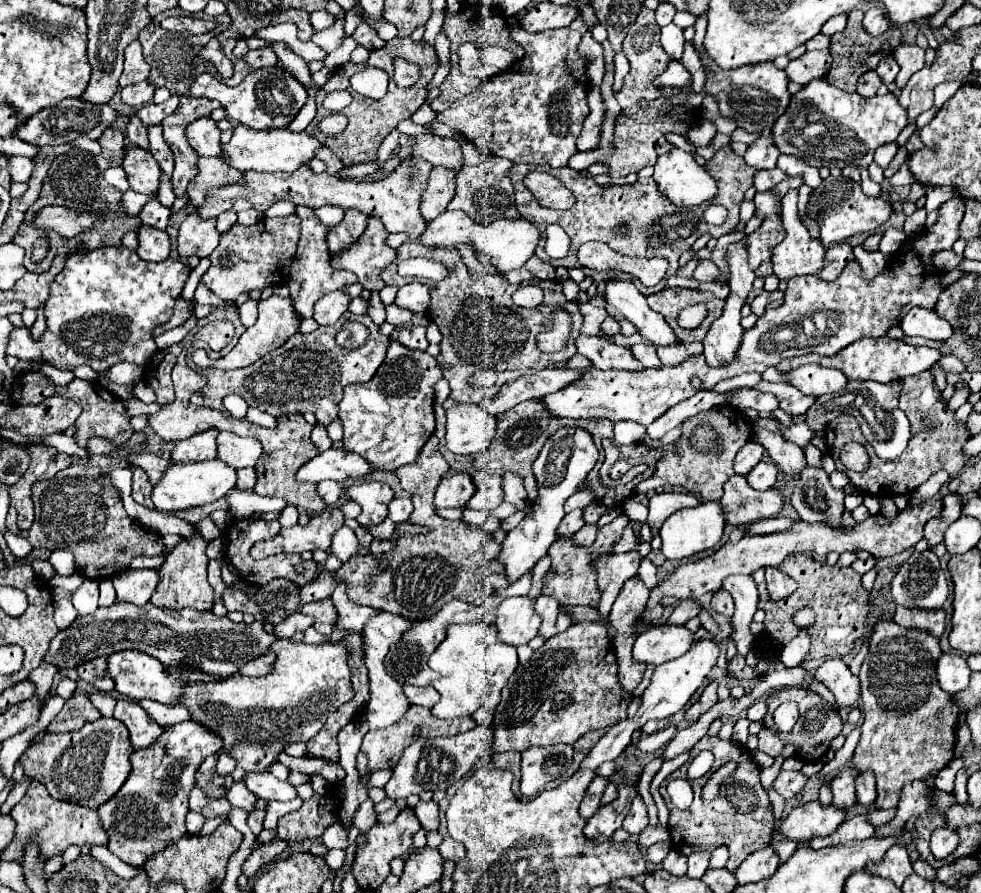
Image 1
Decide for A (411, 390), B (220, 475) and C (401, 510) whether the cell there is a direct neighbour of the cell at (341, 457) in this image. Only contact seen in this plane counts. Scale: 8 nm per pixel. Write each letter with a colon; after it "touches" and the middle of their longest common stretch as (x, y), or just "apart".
A: touches (360, 457)
B: apart
C: apart

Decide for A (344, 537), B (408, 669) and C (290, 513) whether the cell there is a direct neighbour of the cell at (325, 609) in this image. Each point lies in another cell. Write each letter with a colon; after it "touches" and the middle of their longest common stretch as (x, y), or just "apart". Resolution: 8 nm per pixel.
A: apart
B: apart
C: apart

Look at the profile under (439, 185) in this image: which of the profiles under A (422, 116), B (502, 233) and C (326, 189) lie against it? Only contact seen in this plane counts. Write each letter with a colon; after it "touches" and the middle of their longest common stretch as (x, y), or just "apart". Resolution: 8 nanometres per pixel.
A: apart
B: touches (438, 215)
C: touches (421, 196)

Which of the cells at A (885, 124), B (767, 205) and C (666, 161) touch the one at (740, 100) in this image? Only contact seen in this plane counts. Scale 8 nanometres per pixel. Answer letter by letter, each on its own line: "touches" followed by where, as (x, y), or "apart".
A: touches (783, 111)
B: apart
C: apart

